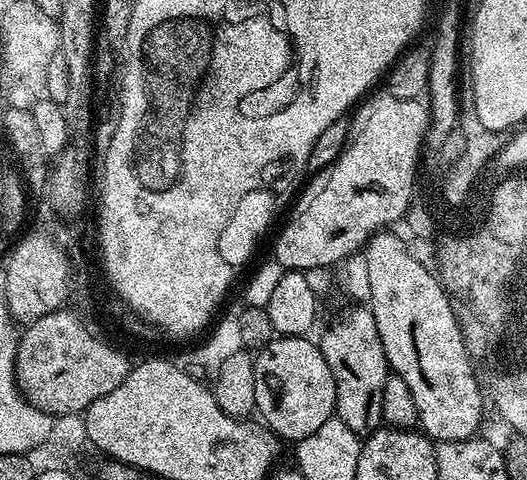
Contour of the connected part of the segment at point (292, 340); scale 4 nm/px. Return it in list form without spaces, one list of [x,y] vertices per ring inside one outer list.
[[[276,335],[265,347],[254,353],[255,361],[255,412],[258,419],[280,441],[301,441],[324,425],[325,421],[335,416],[335,383],[329,370],[329,362],[321,354],[318,343],[307,336]]]

